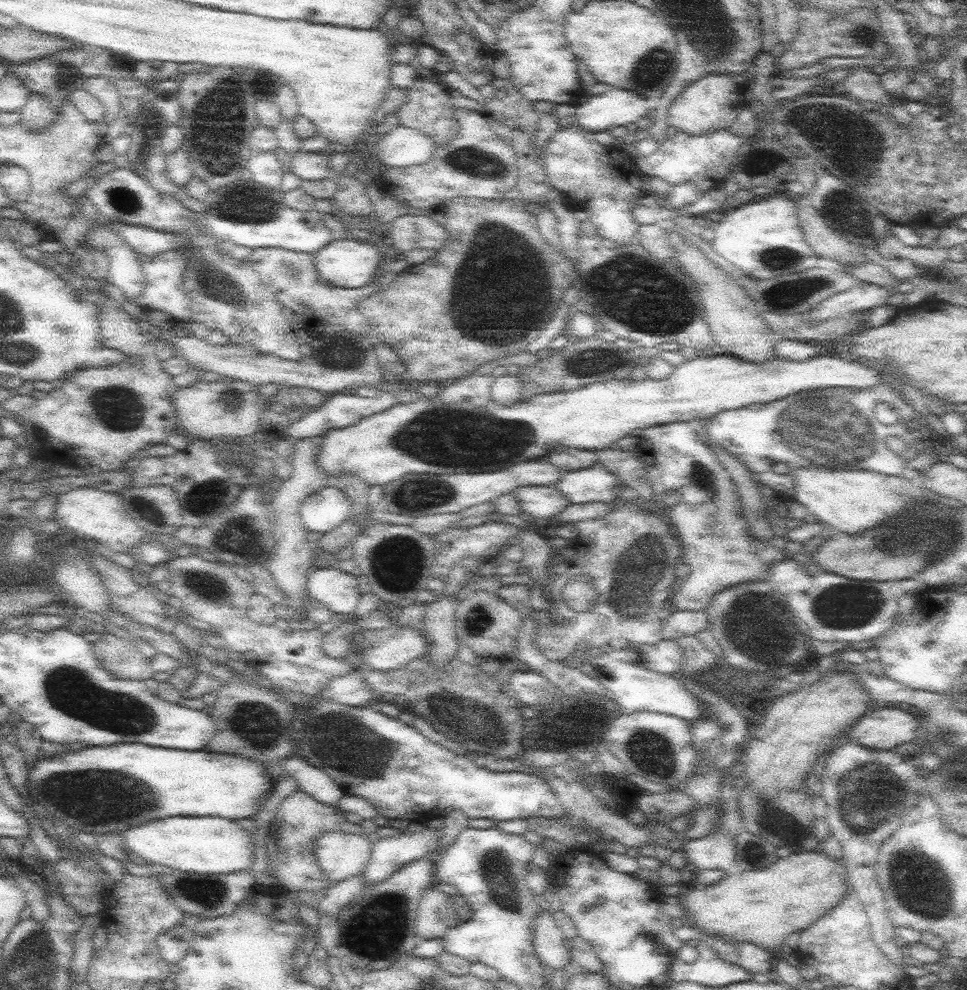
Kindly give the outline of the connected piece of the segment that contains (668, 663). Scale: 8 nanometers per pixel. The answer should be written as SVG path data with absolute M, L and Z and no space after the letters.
M662 639L653 645L643 644L637 651L640 654L640 662L660 674L673 675L682 667L684 661L684 652L676 640Z

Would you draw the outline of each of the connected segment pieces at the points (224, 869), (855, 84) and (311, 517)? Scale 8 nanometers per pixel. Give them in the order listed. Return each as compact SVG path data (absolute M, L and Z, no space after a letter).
M174 816L132 826L117 833L121 846L133 857L140 856L152 864L164 864L173 870L198 872L198 874L226 874L253 866L255 846L252 833L244 830L234 820L212 816Z
M864 65L851 66L848 74L842 82L834 84L840 88L846 88L848 94L856 96L858 100L870 100L874 104L883 104L879 106L878 114L892 114L894 104L891 96L888 94L884 84L882 84L881 75L870 70L870 67Z
M334 483L306 498L298 511L299 520L308 532L327 534L349 518L351 503Z

